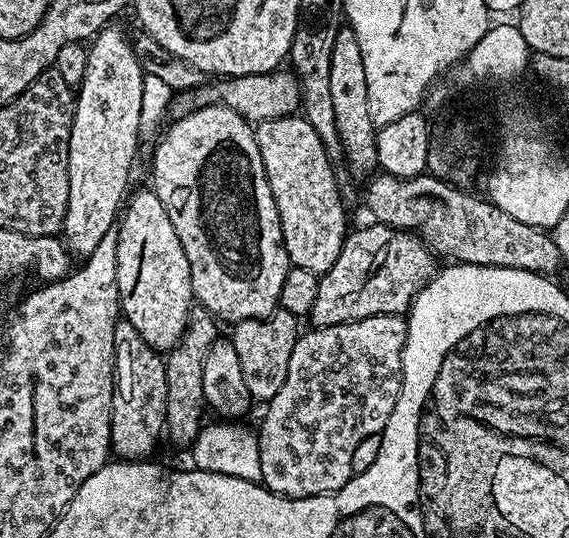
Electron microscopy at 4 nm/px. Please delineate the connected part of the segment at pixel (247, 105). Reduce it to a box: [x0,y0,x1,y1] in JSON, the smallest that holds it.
[174,69,301,124]

